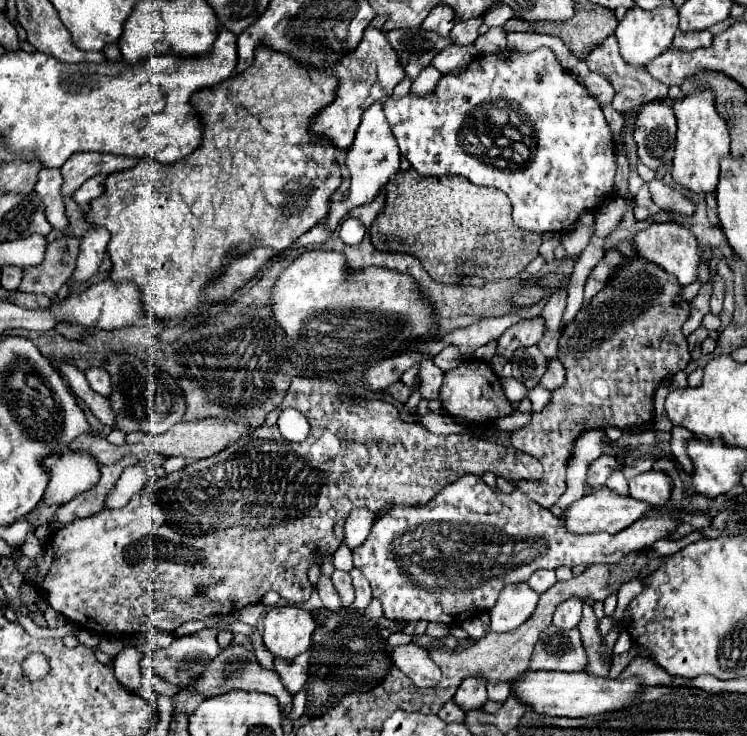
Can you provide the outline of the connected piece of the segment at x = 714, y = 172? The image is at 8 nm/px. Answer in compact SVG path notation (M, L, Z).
M696 90L672 106L676 118L678 118L678 132L676 132L676 154L674 154L674 166L672 166L672 178L682 188L696 192L696 194L708 194L716 190L718 174L720 174L720 156L730 152L730 136L728 136L728 124L726 120L716 112L714 106L714 94L710 90Z

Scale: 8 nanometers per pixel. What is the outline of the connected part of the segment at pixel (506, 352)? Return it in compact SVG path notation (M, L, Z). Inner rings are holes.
M532 318L532 320L522 320L520 324L508 328L500 338L496 346L496 354L512 360L514 352L520 346L534 346L540 342L544 334L544 320L542 318Z

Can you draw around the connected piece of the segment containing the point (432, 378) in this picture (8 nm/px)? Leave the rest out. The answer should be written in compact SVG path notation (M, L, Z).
M422 362L420 368L420 378L422 378L422 386L420 386L420 396L424 400L436 400L440 386L442 386L442 378L444 372L434 364L434 362Z

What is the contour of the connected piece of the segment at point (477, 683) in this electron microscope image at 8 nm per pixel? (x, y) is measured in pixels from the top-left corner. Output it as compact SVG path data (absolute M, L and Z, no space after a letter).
M466 678L454 696L454 702L464 710L478 710L486 704L486 682L484 678Z

